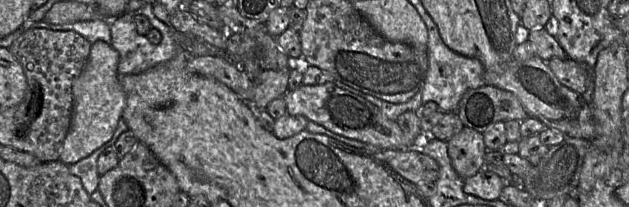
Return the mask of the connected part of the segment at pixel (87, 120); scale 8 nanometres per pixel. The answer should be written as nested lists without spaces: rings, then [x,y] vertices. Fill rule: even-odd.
[[[98,40],[91,45],[87,62],[72,84],[73,110],[59,156],[62,163],[74,164],[112,138],[126,102],[125,92],[118,81],[119,58],[119,53],[104,41]]]

